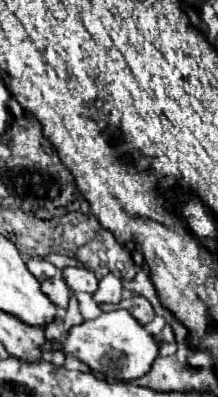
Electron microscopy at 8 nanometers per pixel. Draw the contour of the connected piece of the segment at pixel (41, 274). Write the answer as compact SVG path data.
M39 258L39 260L29 260L29 262L27 262L27 268L29 268L29 272L31 272L39 282L43 282L43 280L47 280L47 278L53 278L53 276L57 274L57 268L55 268L51 262L43 260L43 258Z

